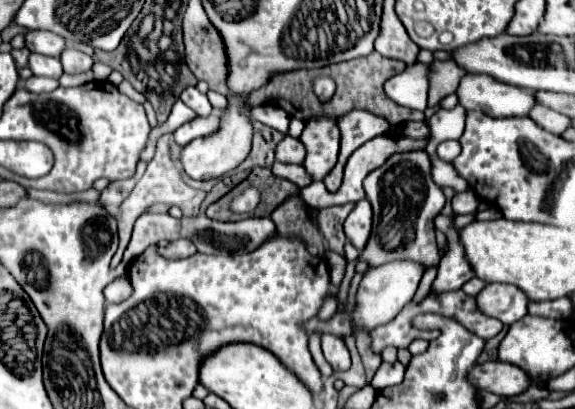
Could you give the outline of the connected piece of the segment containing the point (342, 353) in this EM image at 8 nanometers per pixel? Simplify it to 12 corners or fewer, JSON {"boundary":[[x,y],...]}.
{"boundary":[[321,337],[325,359],[335,371],[351,367],[349,349],[341,337]]}

